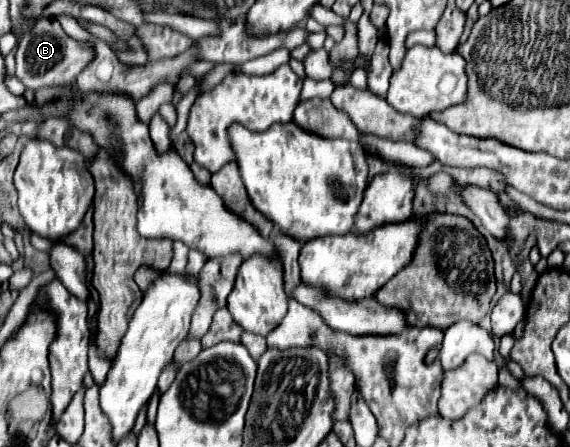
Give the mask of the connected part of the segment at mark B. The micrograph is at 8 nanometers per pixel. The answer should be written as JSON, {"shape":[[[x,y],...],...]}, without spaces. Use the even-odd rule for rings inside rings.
{"shape":[[[42,18],[34,24],[34,28],[22,36],[16,48],[16,78],[30,90],[50,88],[50,86],[72,86],[78,72],[90,60],[90,48],[86,44],[78,44],[72,40],[54,18]]]}

